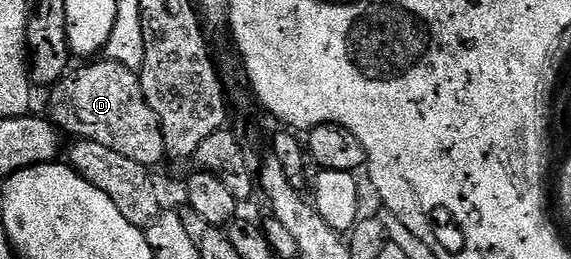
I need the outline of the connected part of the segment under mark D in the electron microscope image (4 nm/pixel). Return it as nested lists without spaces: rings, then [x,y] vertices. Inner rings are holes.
[[[107,58],[100,59],[85,63],[88,65],[78,69],[77,72],[75,69],[67,79],[51,89],[52,97],[48,100],[47,115],[57,128],[67,135],[69,132],[72,138],[93,140],[102,146],[110,146],[114,154],[122,154],[122,158],[130,158],[130,162],[155,166],[159,160],[165,159],[164,131],[160,125],[160,119],[156,117],[154,110],[150,110],[142,94],[139,75],[133,69],[122,66],[118,62]]]

